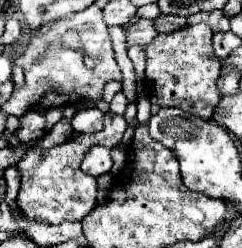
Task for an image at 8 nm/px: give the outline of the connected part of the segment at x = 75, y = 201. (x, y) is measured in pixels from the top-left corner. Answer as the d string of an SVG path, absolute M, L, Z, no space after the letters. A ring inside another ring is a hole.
M105 113L103 119L103 129L93 133L93 135L77 135L71 137L69 141L51 147L51 149L29 149L19 161L17 169L21 173L21 189L17 195L17 205L21 213L29 221L41 221L41 223L51 223L59 225L63 221L81 221L85 215L89 215L97 201L97 177L87 175L81 169L83 155L89 151L89 147L103 145L103 147L117 147L119 141L123 139L127 121L119 115Z

